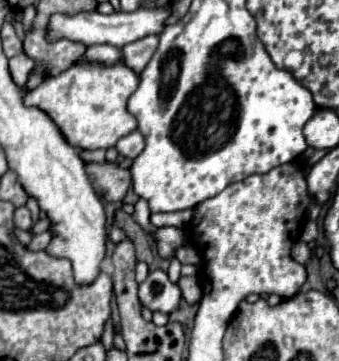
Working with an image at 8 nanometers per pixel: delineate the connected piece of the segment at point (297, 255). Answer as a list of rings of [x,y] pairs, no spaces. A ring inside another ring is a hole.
[[[296,242],[292,248],[292,258],[300,264],[306,264],[310,260],[310,248],[306,246],[306,242]]]

